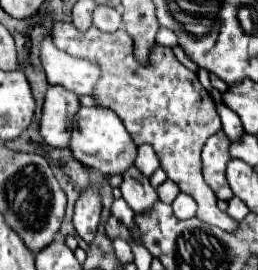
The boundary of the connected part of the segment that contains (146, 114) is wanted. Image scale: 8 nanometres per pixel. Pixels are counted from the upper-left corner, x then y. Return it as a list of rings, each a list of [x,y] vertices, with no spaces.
[[[58,21],[52,27],[52,41],[68,55],[90,59],[100,65],[100,79],[94,85],[94,93],[90,93],[96,105],[114,109],[138,147],[144,143],[154,147],[156,155],[160,157],[160,167],[168,173],[168,179],[172,179],[182,193],[188,193],[198,203],[196,217],[208,225],[220,227],[222,231],[236,231],[238,221],[218,209],[218,199],[202,177],[200,151],[208,137],[220,131],[220,117],[212,97],[200,85],[198,75],[186,69],[174,57],[170,47],[162,45],[154,45],[148,65],[138,63],[134,59],[134,43],[126,29],[104,33],[92,25],[82,33],[72,23]]]

